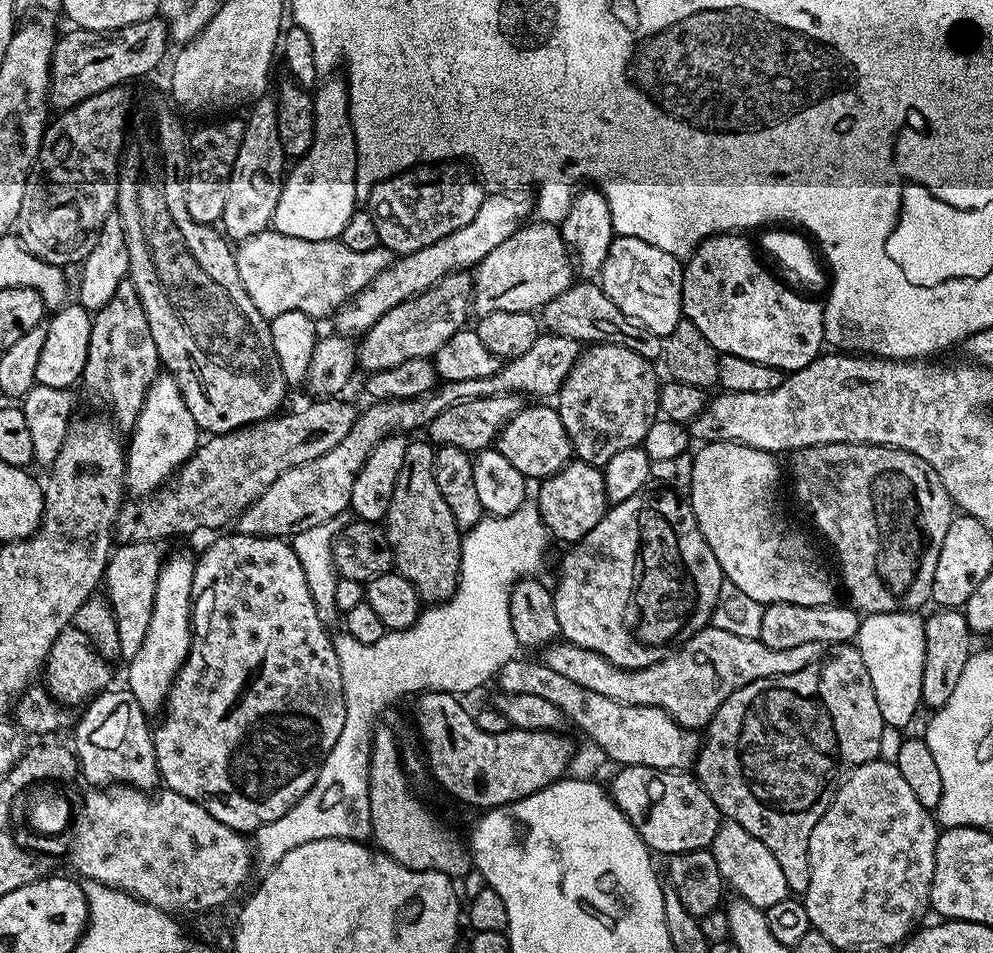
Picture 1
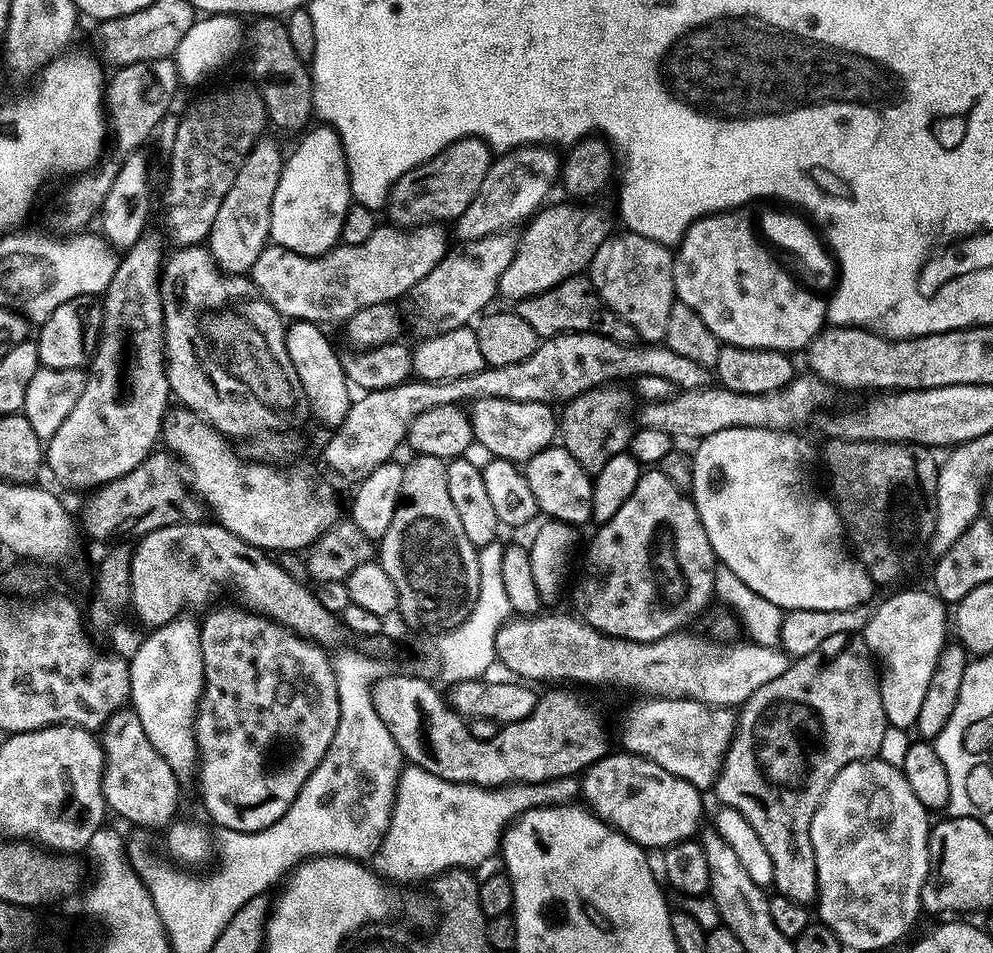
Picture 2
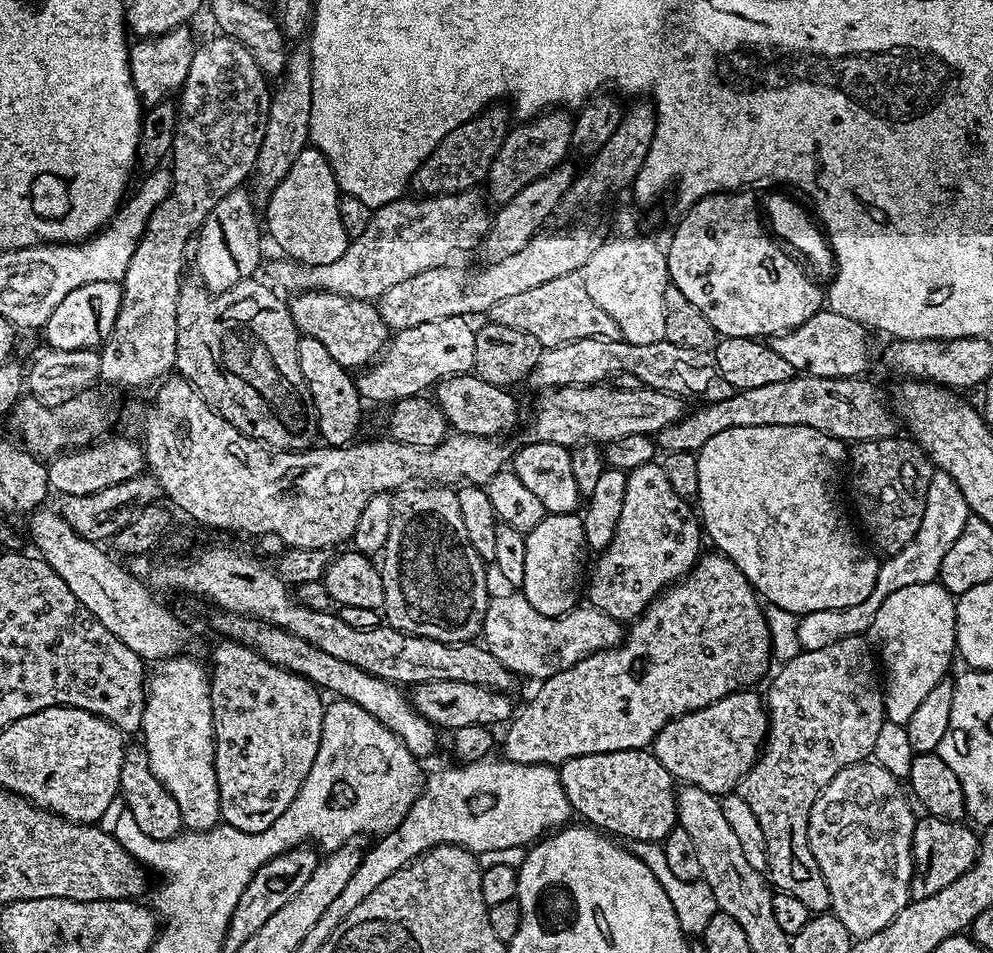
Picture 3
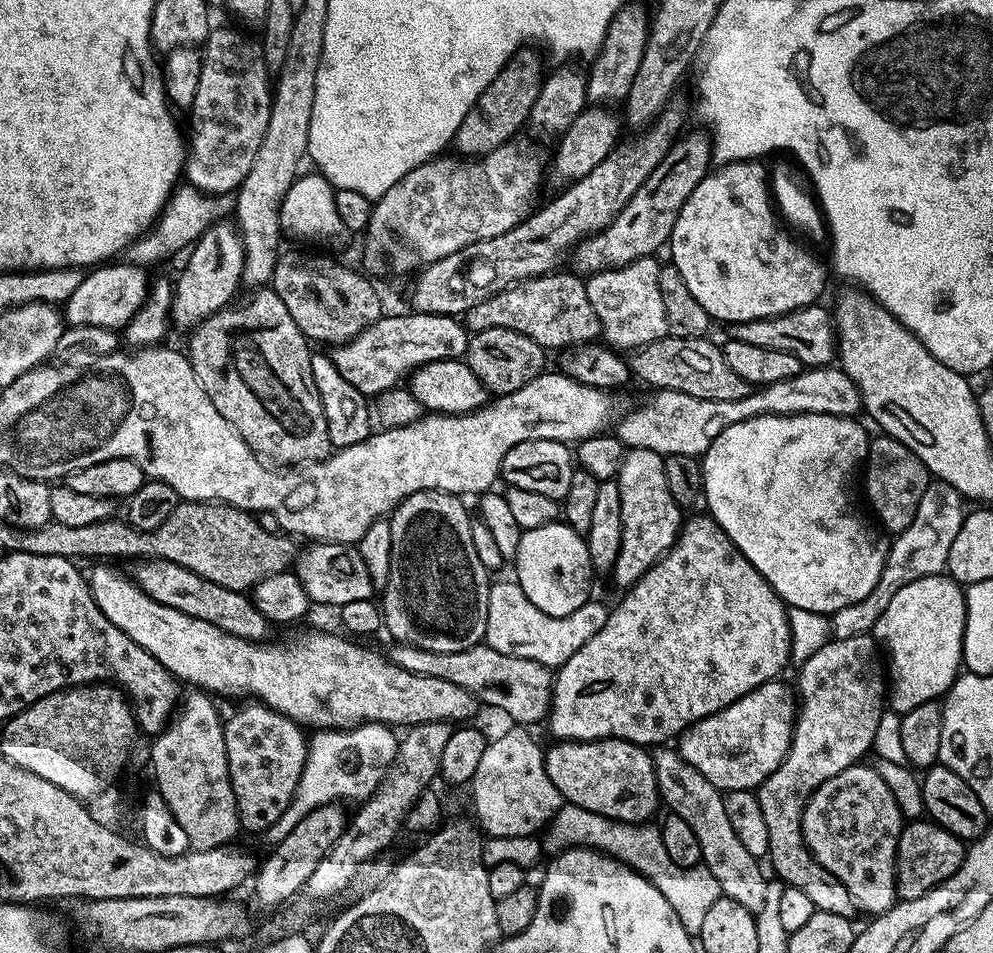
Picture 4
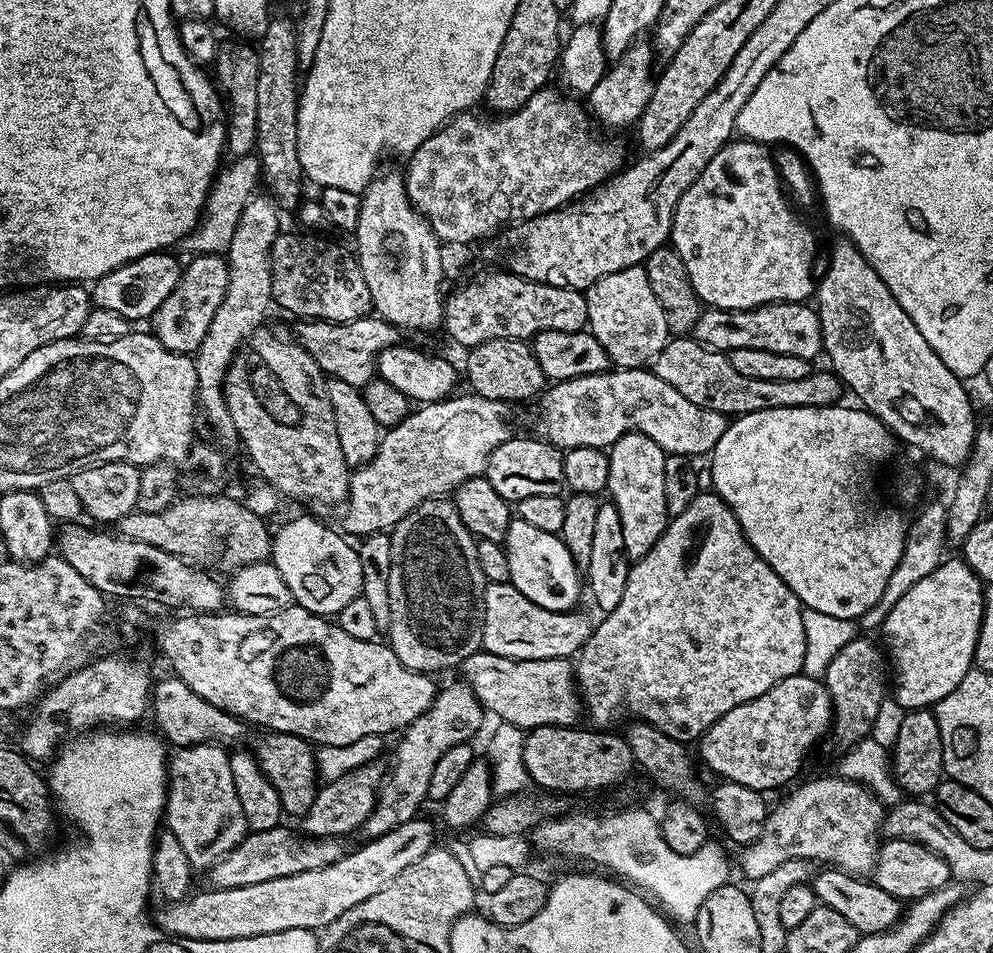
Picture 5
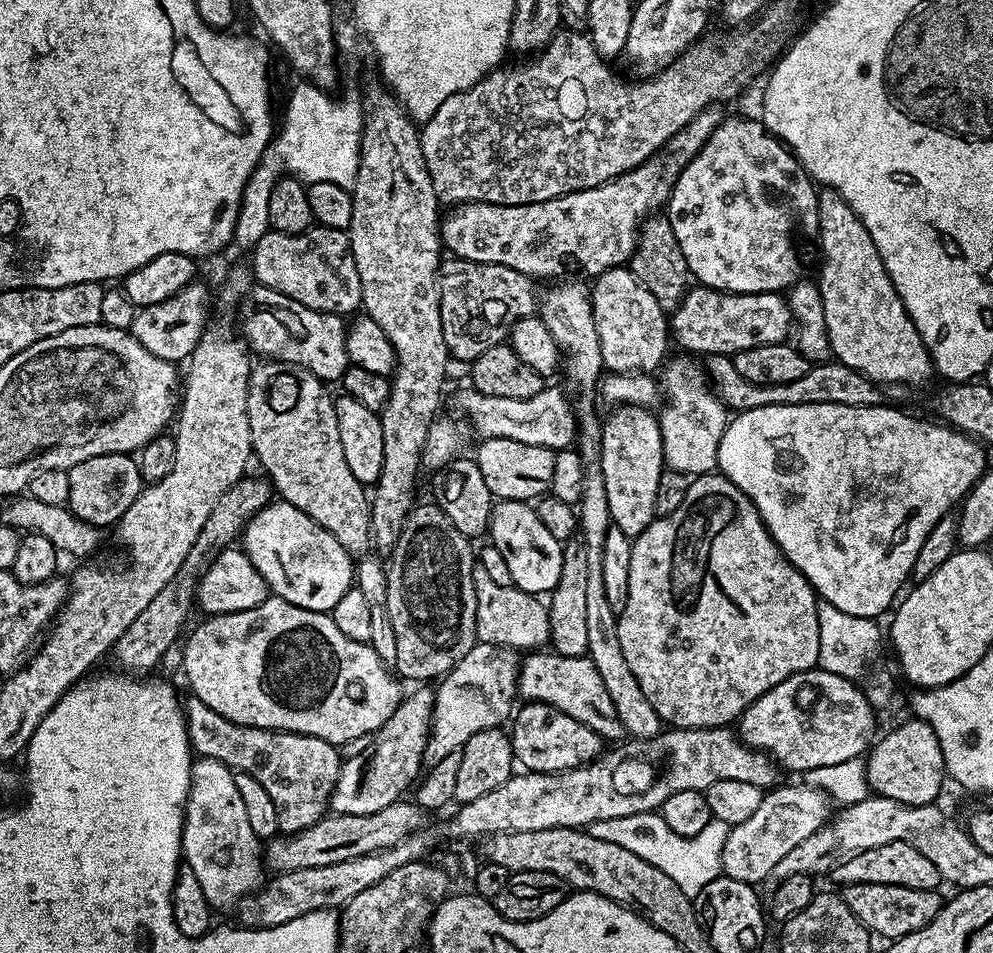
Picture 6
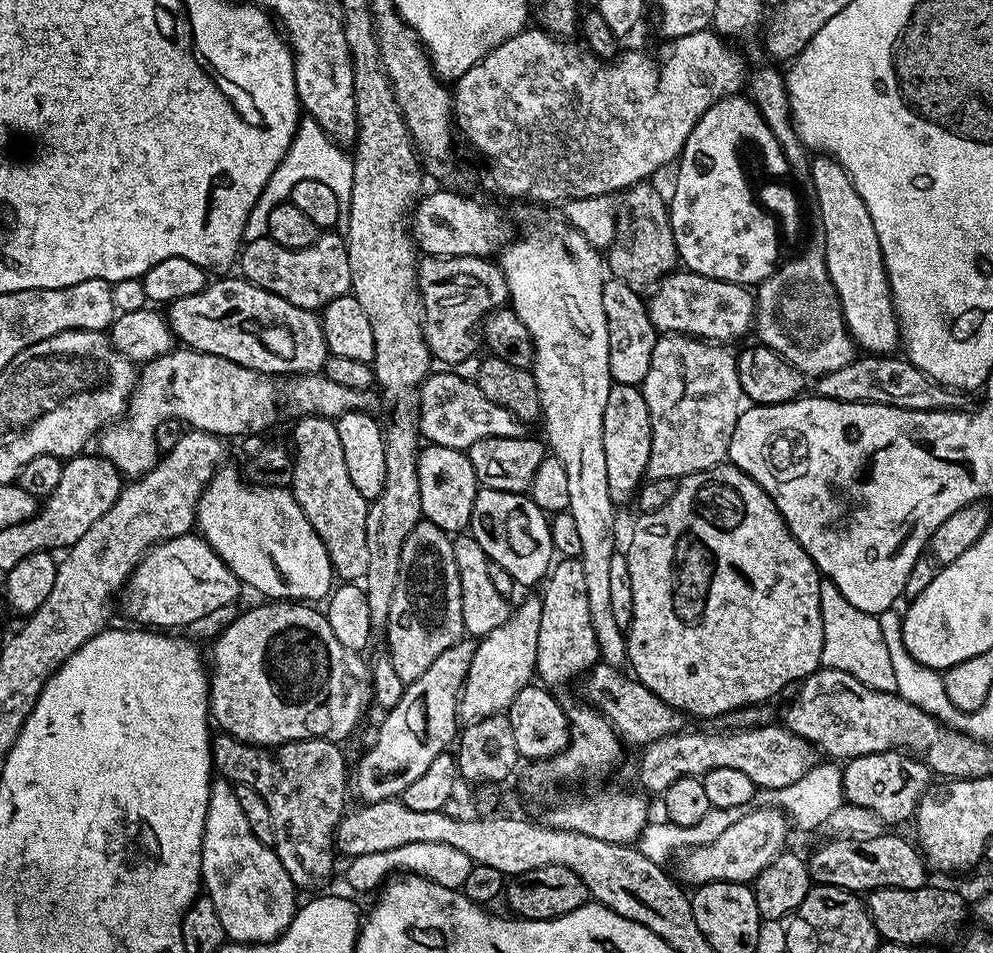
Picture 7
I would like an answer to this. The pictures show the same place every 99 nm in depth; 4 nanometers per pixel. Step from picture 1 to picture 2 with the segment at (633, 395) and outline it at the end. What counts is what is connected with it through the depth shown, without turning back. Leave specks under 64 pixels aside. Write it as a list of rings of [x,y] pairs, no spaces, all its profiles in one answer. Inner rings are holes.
[[[613,382],[605,384],[602,388],[591,388],[589,392],[578,394],[573,400],[567,401],[562,408],[564,413],[562,411],[559,413],[558,436],[562,441],[562,447],[572,455],[574,462],[578,462],[578,466],[582,466],[582,470],[586,470],[589,474],[602,470],[602,466],[606,466],[606,462],[610,462],[610,458],[614,458],[614,454],[625,451],[632,440],[634,431],[632,400],[634,401],[634,396],[629,389],[628,393],[624,387],[623,383]]]

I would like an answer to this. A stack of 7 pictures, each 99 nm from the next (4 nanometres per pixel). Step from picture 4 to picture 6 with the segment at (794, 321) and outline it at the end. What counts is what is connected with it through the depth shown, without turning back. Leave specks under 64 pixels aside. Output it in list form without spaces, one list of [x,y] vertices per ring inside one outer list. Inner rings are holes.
[[[692,286],[685,292],[680,305],[670,314],[670,336],[675,347],[677,344],[680,347],[677,349],[700,358],[733,357],[737,352],[750,350],[754,346],[783,344],[789,339],[793,328],[790,306],[778,292],[742,294]]]

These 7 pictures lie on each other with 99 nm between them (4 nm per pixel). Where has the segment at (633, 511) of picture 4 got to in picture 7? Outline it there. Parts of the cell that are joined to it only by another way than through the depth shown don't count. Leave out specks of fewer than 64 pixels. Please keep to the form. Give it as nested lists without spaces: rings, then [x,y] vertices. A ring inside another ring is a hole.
[[[613,383],[610,398],[606,398],[606,414],[602,416],[602,450],[606,450],[606,482],[610,486],[613,504],[623,506],[631,496],[633,499],[639,493],[648,475],[651,445],[650,410],[643,391],[635,384]]]

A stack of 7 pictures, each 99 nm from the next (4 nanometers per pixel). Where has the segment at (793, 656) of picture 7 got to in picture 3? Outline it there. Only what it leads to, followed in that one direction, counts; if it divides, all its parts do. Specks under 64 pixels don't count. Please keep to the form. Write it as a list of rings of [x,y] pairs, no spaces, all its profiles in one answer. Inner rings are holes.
[[[705,551],[697,560],[695,566],[687,576],[671,583],[660,595],[655,596],[648,604],[648,607],[631,621],[629,630],[626,632],[626,639],[619,646],[614,648],[601,648],[599,652],[591,652],[586,658],[582,658],[574,666],[554,674],[551,678],[543,681],[536,692],[536,697],[529,704],[524,713],[517,715],[515,719],[507,725],[508,733],[504,736],[503,755],[514,762],[523,764],[550,764],[559,766],[566,763],[570,758],[578,758],[586,754],[602,754],[603,752],[617,752],[618,750],[634,750],[635,748],[644,750],[651,745],[656,736],[670,723],[680,716],[685,716],[687,712],[702,710],[722,698],[726,698],[732,692],[747,689],[755,680],[760,680],[764,676],[764,671],[768,668],[768,663],[773,663],[773,650],[771,631],[768,629],[768,622],[765,616],[765,605],[761,597],[753,588],[751,581],[742,572],[735,562],[719,551]]]

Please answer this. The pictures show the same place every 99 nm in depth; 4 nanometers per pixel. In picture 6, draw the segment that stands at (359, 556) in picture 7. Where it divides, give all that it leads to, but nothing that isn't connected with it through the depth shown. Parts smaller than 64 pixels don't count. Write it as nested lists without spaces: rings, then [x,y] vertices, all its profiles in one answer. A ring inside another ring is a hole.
[[[260,362],[253,367],[248,374],[248,417],[250,418],[250,434],[252,435],[252,450],[260,460],[260,467],[264,472],[268,471],[270,483],[278,493],[279,499],[288,504],[300,508],[318,526],[322,526],[341,546],[350,554],[364,554],[370,548],[370,496],[365,485],[350,474],[350,466],[346,466],[346,454],[342,454],[342,434],[338,434],[338,414],[336,413],[336,401],[333,393],[328,393],[325,381],[319,380],[310,370],[299,368],[293,364],[278,364],[275,362]]]

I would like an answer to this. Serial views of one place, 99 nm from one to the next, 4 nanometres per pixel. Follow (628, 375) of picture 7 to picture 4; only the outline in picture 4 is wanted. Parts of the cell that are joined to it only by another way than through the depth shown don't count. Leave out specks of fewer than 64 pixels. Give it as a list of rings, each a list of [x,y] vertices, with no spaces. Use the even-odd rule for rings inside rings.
[[[644,256],[621,268],[607,268],[587,277],[586,294],[594,314],[600,319],[603,339],[616,350],[635,350],[668,335],[666,310],[662,306],[662,290],[658,286],[661,261]]]

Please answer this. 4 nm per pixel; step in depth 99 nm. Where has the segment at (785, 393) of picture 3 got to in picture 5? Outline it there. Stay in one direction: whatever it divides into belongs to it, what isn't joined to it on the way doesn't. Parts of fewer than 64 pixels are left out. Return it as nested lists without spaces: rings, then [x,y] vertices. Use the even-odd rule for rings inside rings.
[[[613,367],[606,372],[562,380],[553,383],[538,403],[535,435],[561,450],[578,446],[607,450],[622,434],[641,432],[646,438],[654,438],[665,454],[699,458],[703,452],[711,453],[730,423],[729,417],[718,410],[706,410],[694,406],[690,398],[682,398],[674,386],[662,382],[647,367]]]

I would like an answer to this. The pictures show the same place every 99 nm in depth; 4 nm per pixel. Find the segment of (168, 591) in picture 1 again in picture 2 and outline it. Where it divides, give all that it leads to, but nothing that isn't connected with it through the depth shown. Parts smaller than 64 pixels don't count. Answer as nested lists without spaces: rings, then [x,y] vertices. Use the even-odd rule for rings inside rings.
[[[181,614],[162,627],[151,629],[128,660],[131,711],[138,714],[150,746],[166,758],[166,766],[174,770],[181,782],[195,781],[198,776],[196,707],[204,689],[200,626],[188,616],[191,615]]]

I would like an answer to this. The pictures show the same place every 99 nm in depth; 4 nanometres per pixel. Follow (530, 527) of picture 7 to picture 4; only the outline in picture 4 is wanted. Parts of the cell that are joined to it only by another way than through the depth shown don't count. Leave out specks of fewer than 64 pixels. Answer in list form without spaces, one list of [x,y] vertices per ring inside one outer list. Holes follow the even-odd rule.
[[[553,522],[537,528],[525,528],[520,533],[514,561],[515,583],[542,610],[551,616],[574,614],[578,606],[589,603],[594,569],[590,562],[588,541],[568,524]]]

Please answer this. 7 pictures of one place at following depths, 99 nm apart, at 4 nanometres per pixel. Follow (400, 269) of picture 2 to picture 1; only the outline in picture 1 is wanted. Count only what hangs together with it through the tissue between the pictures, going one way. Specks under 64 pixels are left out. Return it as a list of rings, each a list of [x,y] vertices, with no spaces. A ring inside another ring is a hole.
[[[275,230],[241,241],[235,249],[235,255],[238,275],[242,278],[242,286],[246,286],[246,294],[250,294],[250,302],[258,306],[258,314],[265,316],[269,322],[278,314],[290,311],[298,311],[313,318],[331,317],[350,297],[370,286],[394,261],[393,253],[387,248],[378,247],[365,252],[350,250],[339,238],[310,242],[306,238],[290,238],[290,234]]]

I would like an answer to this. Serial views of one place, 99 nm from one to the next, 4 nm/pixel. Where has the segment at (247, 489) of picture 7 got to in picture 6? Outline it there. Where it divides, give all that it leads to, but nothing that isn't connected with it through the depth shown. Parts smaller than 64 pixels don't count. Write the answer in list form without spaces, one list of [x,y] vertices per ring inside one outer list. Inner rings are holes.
[[[277,499],[275,502],[265,505],[256,516],[245,524],[242,533],[242,541],[243,540],[244,544],[242,543],[242,551],[248,556],[250,562],[254,566],[254,570],[256,570],[268,584],[269,593],[274,596],[281,596],[286,602],[290,602],[294,606],[302,606],[306,610],[314,610],[315,612],[331,613],[332,608],[338,606],[338,598],[342,598],[342,594],[346,594],[346,590],[353,587],[354,560],[350,553],[347,552],[346,549],[344,549],[341,544],[339,544],[337,540],[327,532],[327,530],[312,521],[303,510],[296,508],[292,504],[288,504],[282,499]]]

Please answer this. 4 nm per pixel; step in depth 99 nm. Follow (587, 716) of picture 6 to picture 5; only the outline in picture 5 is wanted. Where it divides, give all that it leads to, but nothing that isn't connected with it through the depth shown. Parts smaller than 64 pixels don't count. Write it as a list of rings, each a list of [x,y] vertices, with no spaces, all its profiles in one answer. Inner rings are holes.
[[[483,650],[470,654],[458,665],[463,683],[471,686],[480,705],[505,724],[525,730],[557,724],[563,728],[579,725],[582,697],[578,691],[574,664],[568,658],[515,660]]]

